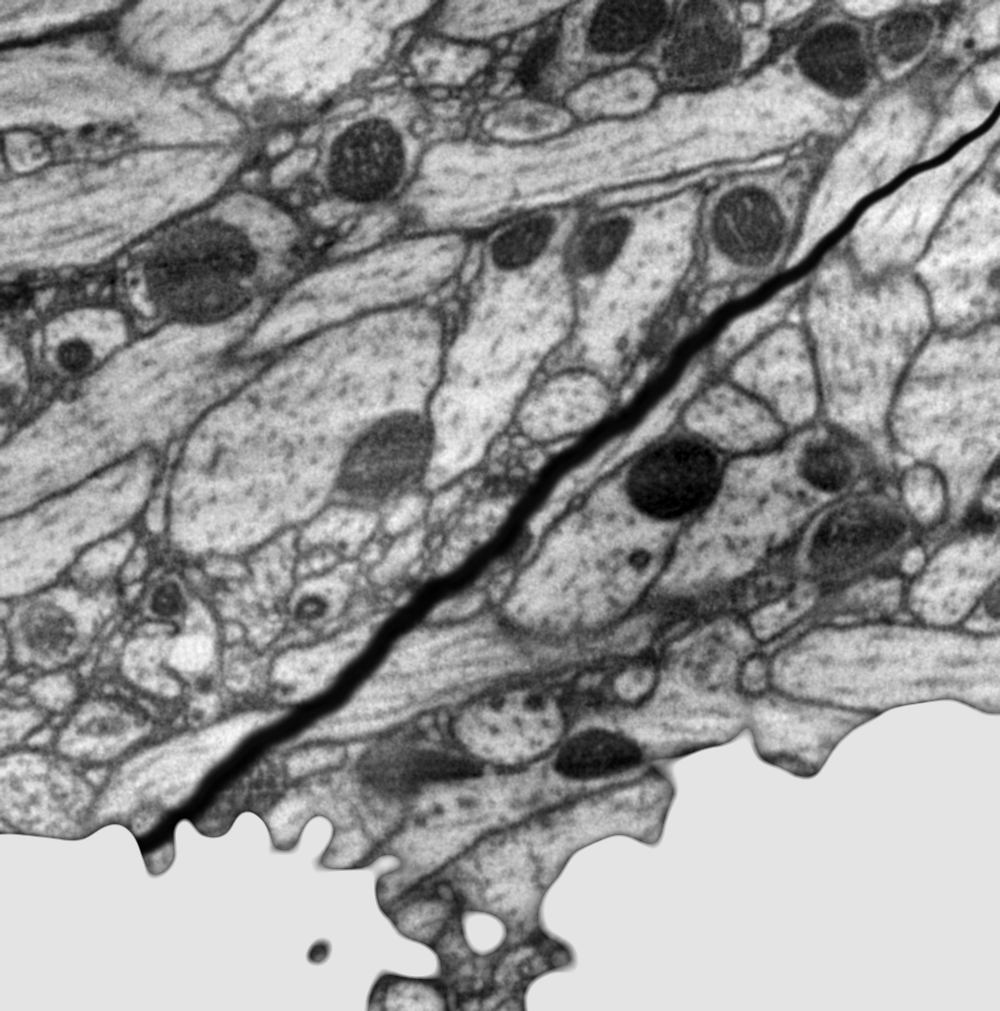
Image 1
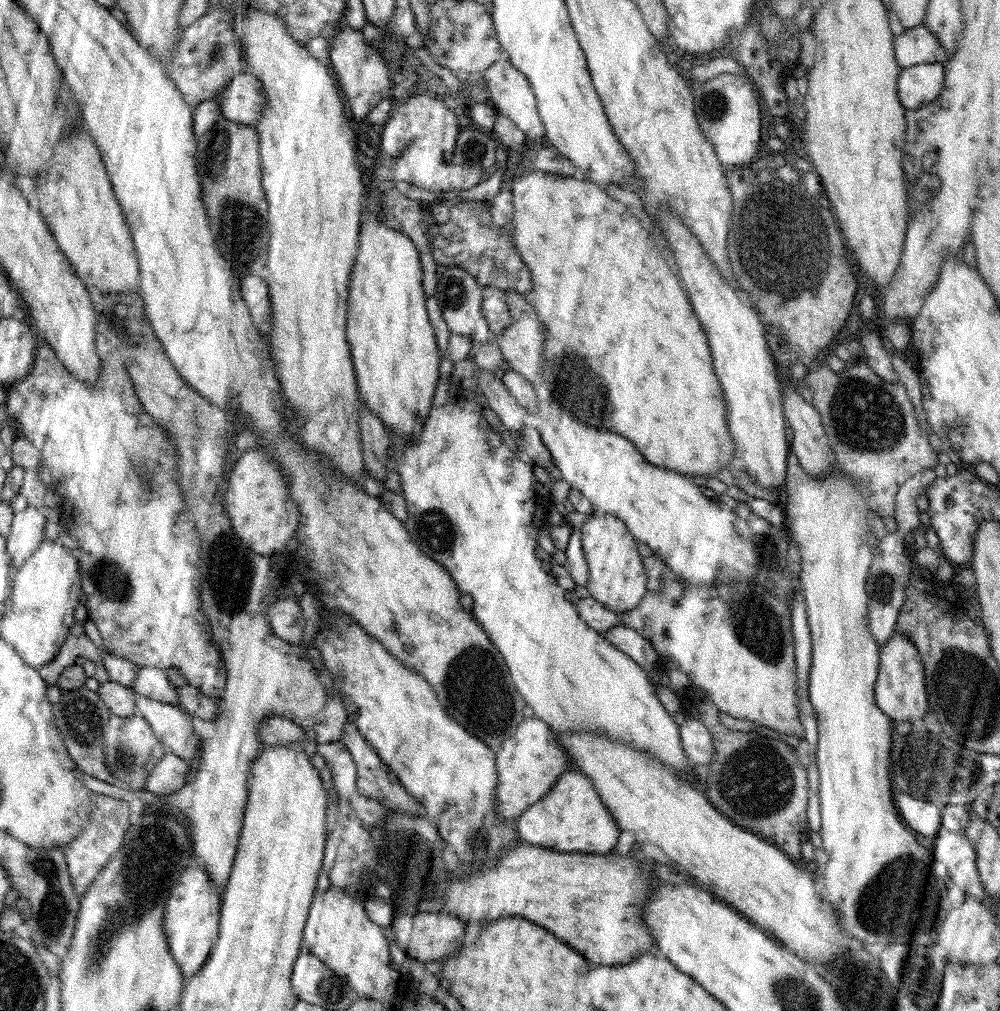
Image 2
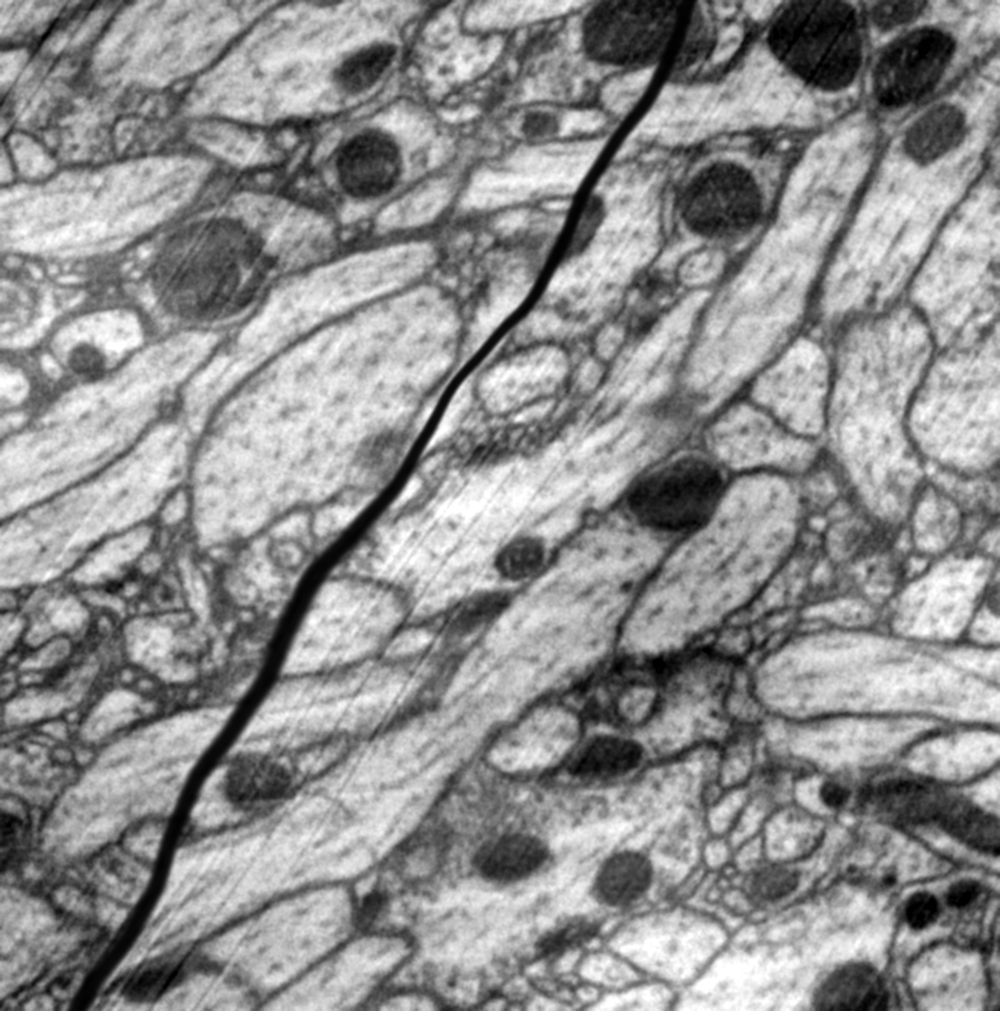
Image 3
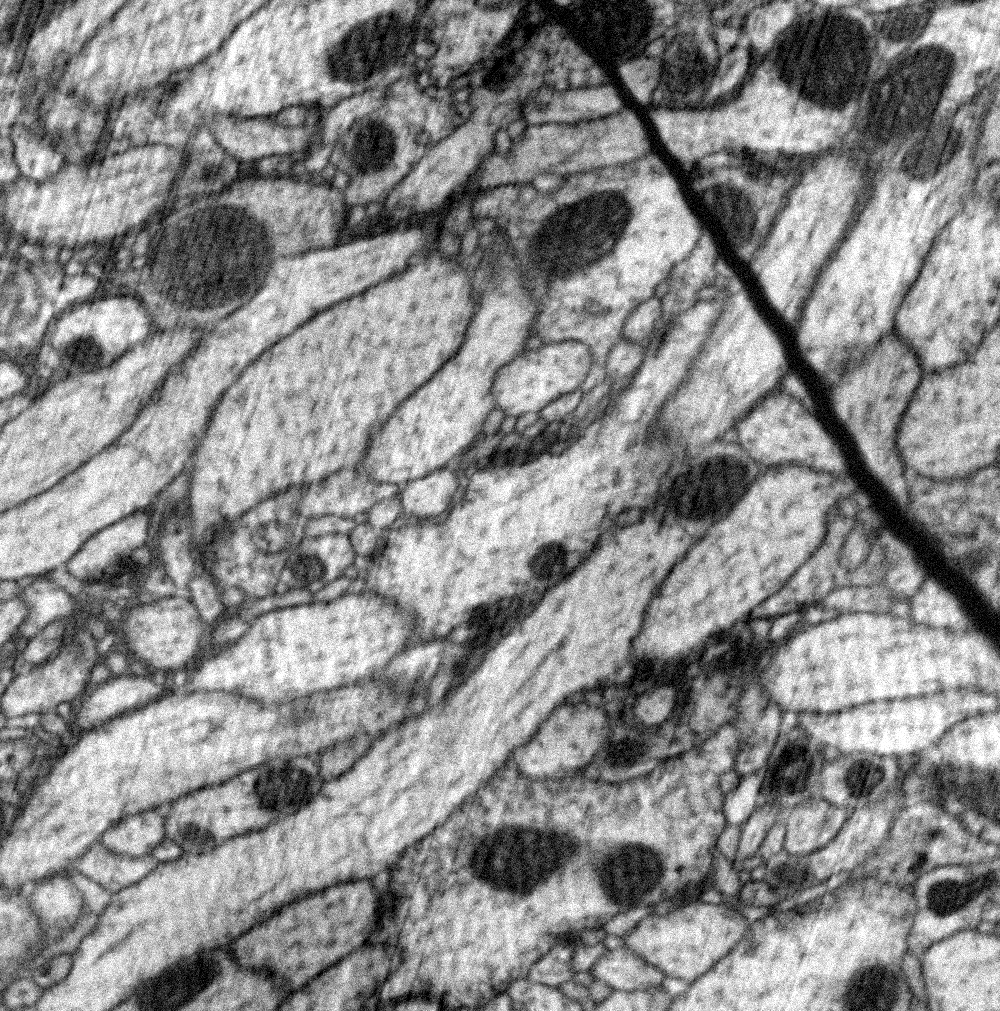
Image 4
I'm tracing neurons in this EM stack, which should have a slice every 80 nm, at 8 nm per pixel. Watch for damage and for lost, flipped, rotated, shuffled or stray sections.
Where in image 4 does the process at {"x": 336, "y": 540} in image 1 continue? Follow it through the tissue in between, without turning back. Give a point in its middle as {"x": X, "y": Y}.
{"x": 346, "y": 493}

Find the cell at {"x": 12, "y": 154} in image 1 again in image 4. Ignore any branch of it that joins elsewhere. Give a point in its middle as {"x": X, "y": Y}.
{"x": 35, "y": 158}

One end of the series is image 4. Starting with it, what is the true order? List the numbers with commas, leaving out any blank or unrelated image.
4, 3, 2, 1

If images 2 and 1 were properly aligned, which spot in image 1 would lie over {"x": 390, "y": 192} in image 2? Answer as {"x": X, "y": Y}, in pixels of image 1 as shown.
{"x": 226, "y": 683}

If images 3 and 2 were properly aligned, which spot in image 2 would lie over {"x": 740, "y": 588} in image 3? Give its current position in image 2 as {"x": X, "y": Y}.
{"x": 379, "y": 738}

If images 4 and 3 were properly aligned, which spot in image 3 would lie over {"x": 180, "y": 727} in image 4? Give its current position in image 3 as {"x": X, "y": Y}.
{"x": 197, "y": 741}

